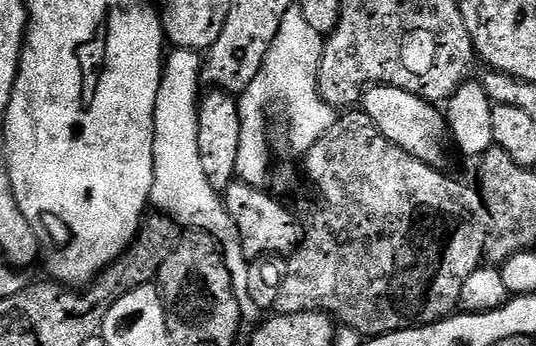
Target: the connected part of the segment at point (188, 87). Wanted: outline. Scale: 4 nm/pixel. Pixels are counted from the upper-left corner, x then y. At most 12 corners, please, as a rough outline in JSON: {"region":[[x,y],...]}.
{"region":[[165,57],[155,104],[154,204],[215,237],[243,321],[249,258],[197,147],[203,61]]}

